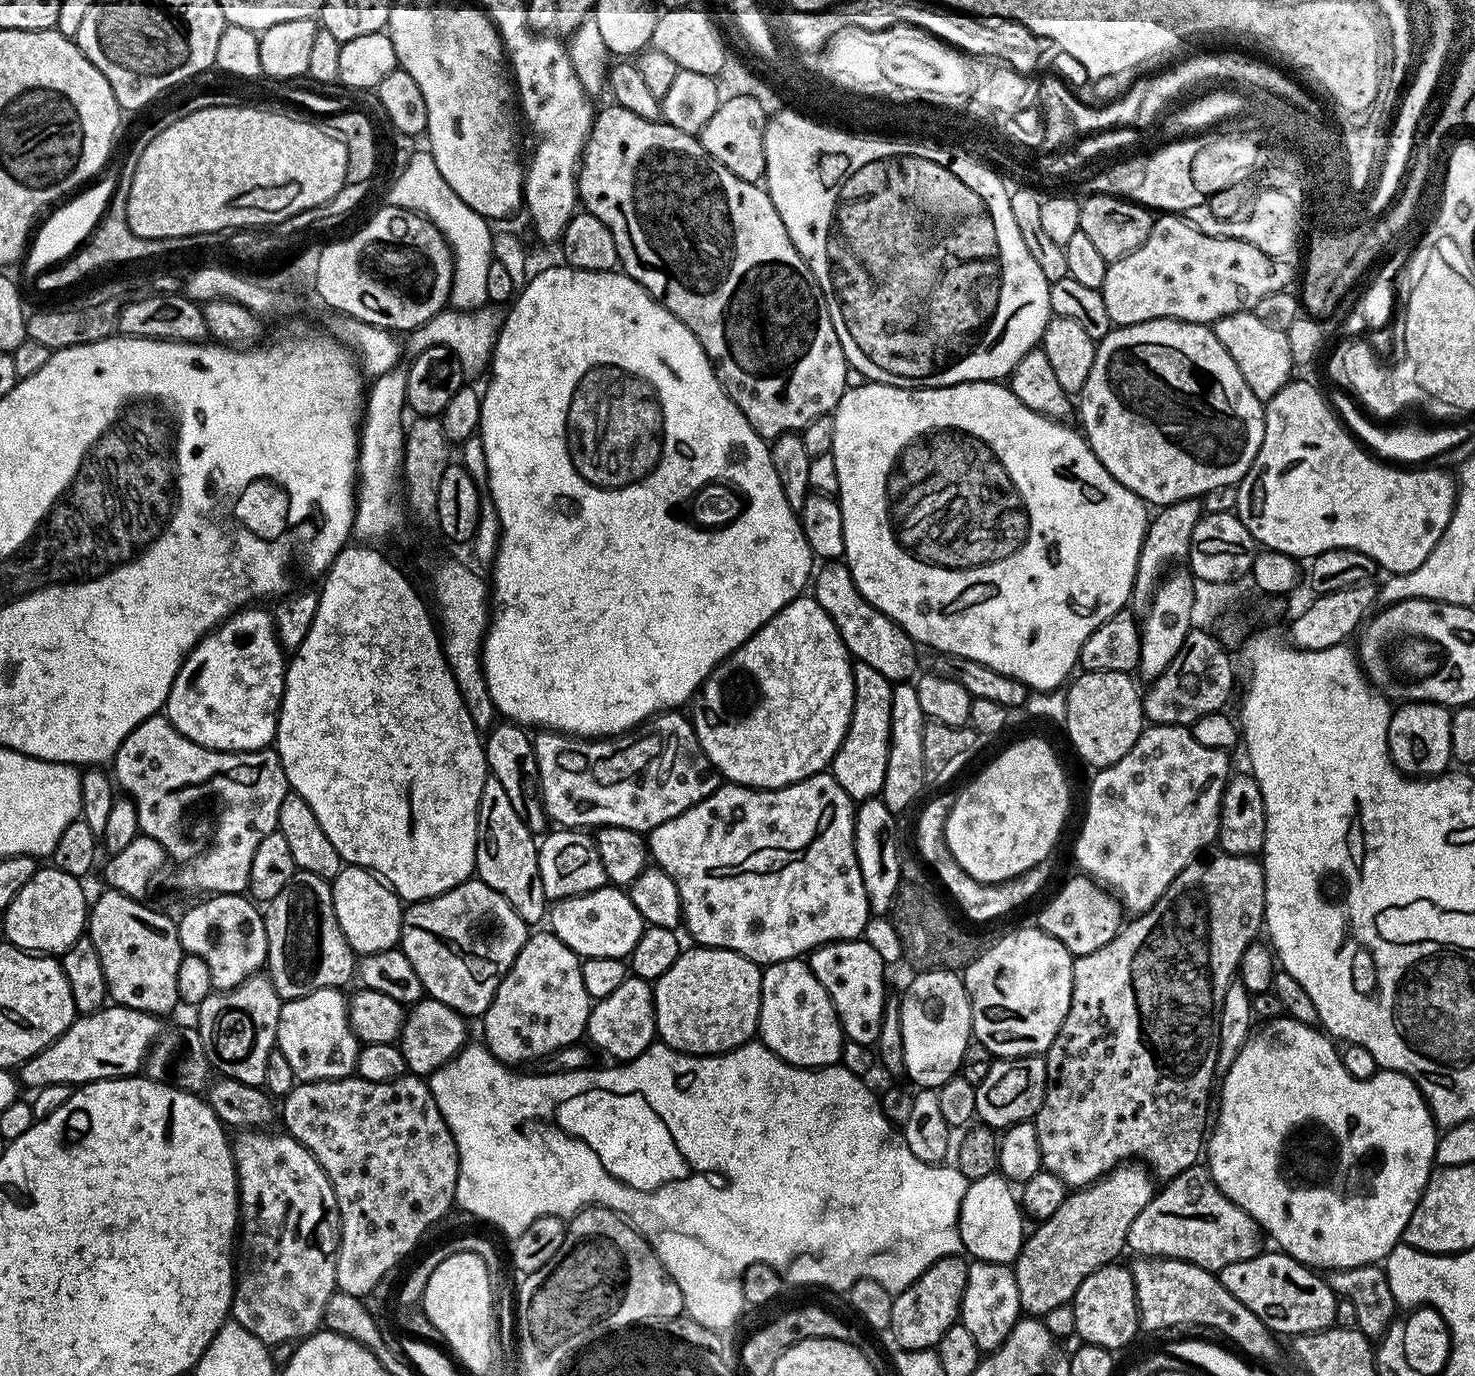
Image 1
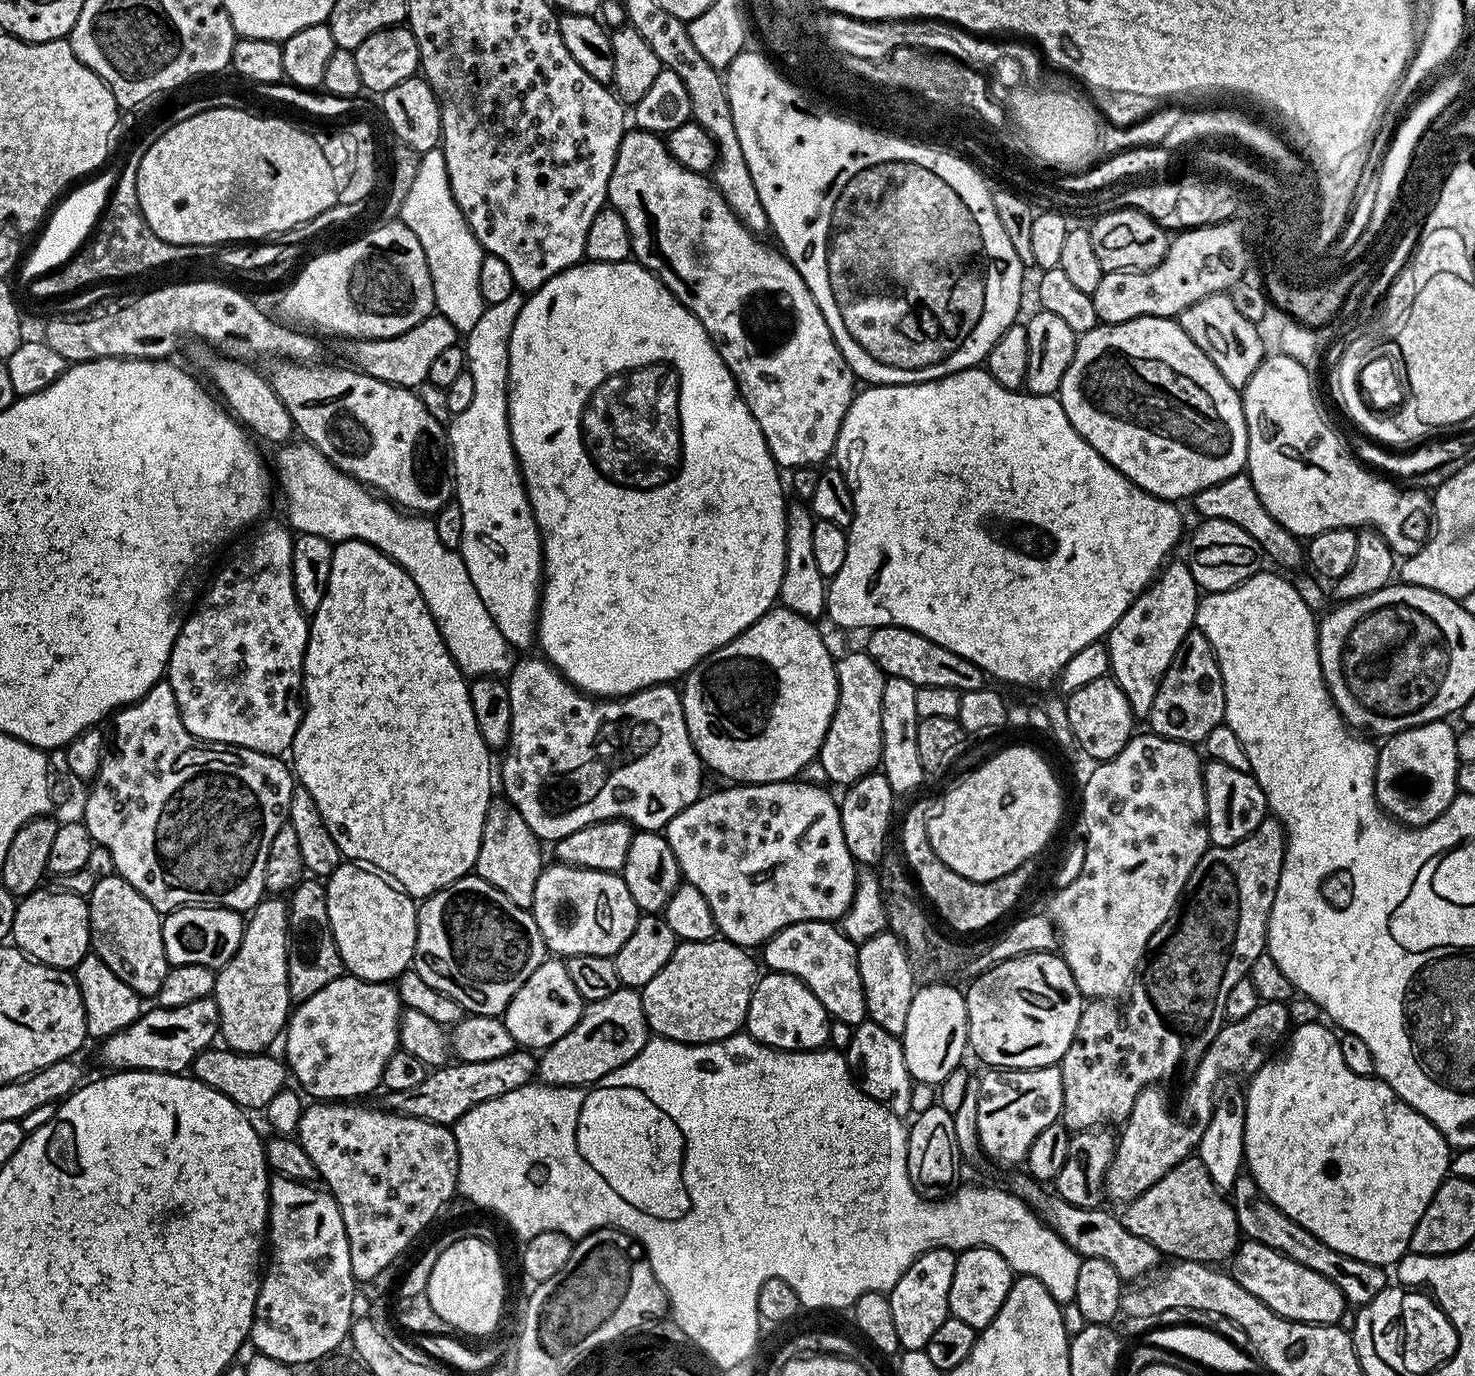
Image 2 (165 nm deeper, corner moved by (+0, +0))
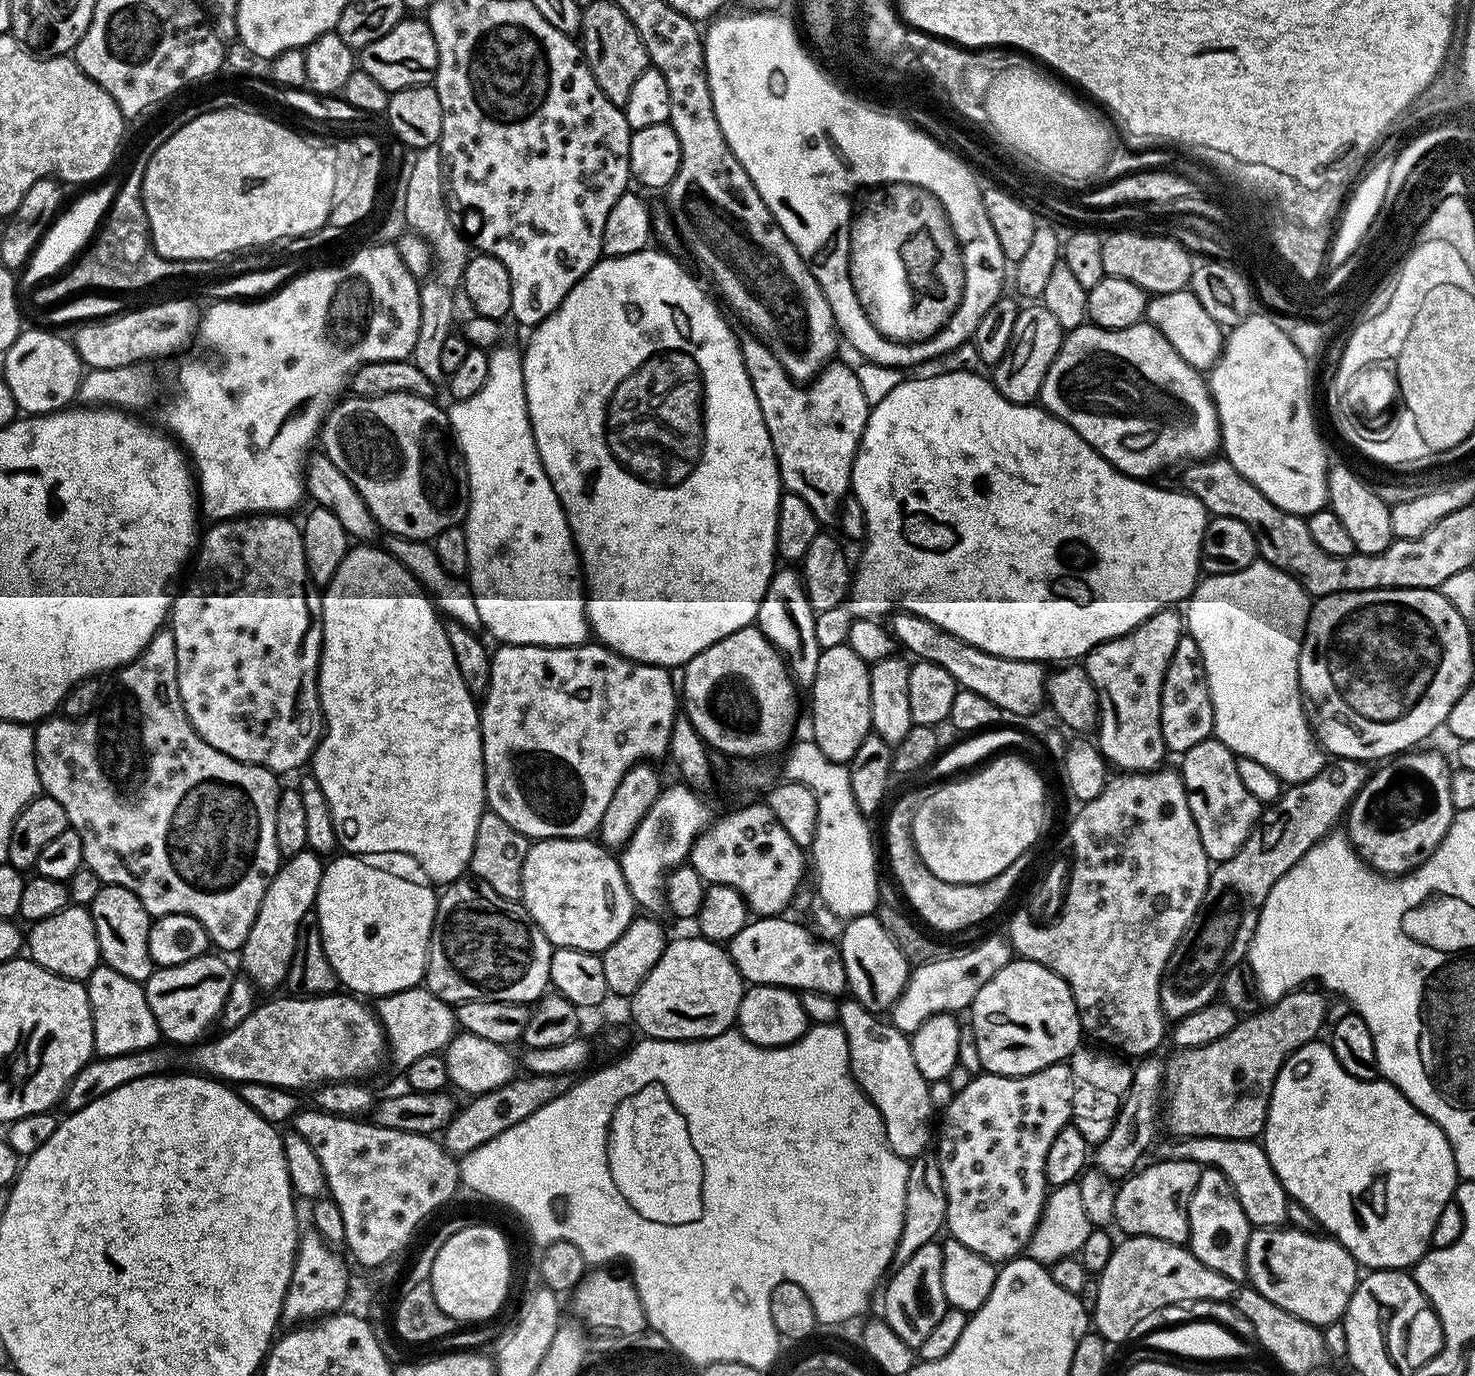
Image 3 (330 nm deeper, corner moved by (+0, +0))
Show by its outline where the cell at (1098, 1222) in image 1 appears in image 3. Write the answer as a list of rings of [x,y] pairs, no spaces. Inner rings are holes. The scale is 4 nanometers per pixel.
[[[1301,986],[1294,992],[1288,992],[1280,1000],[1273,1000],[1267,1006],[1261,1007],[1259,1010],[1245,1015],[1234,1026],[1234,1030],[1230,1030],[1230,1034],[1218,1038],[1218,1042],[1207,1044],[1201,1048],[1182,1048],[1173,1051],[1173,1056],[1166,1060],[1166,1100],[1168,1104],[1168,1128],[1173,1137],[1181,1136],[1213,1136],[1214,1138],[1238,1138],[1239,1140],[1254,1140],[1263,1133],[1266,1126],[1266,1118],[1268,1117],[1268,1107],[1270,1106],[1270,1098],[1274,1090],[1274,1082],[1280,1073],[1280,1067],[1284,1065],[1284,1061],[1288,1057],[1294,1055],[1302,1046],[1306,1046],[1312,1040],[1317,1039],[1321,1035],[1320,1027],[1324,1024],[1324,1019],[1328,1016],[1328,1004],[1324,1001],[1325,993],[1311,992],[1313,989],[1308,986]]]

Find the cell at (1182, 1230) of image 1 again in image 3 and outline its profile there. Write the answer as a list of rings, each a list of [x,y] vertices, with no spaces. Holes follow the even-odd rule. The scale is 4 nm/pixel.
[[[1156,1160],[1151,1163],[1148,1165],[1145,1163],[1139,1170],[1132,1172],[1116,1188],[1113,1210],[1115,1227],[1120,1227],[1124,1231],[1125,1237],[1149,1236],[1150,1238],[1162,1238],[1162,1242],[1187,1245],[1188,1231],[1190,1230],[1188,1207],[1190,1206],[1190,1198],[1198,1186],[1198,1178],[1202,1171],[1201,1165],[1189,1160]]]

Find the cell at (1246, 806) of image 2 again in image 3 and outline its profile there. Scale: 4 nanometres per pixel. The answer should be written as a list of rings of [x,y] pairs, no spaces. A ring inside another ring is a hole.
[[[1215,738],[1198,742],[1198,746],[1190,746],[1190,750],[1179,757],[1178,771],[1190,802],[1190,814],[1194,818],[1194,826],[1198,826],[1202,846],[1212,862],[1230,858],[1240,849],[1242,842],[1246,842],[1256,827],[1262,811],[1254,794],[1250,794],[1250,790],[1242,786],[1242,778],[1238,778],[1236,758],[1235,752]]]

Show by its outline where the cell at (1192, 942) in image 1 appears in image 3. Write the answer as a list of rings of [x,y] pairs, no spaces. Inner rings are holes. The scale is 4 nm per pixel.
[[[1336,758],[1325,763],[1324,769],[1314,778],[1285,787],[1276,803],[1261,811],[1256,827],[1246,838],[1246,842],[1242,842],[1240,849],[1230,858],[1219,861],[1209,871],[1208,889],[1202,898],[1200,909],[1182,934],[1178,946],[1164,967],[1164,976],[1160,979],[1160,1005],[1165,1017],[1173,1021],[1180,1020],[1186,1014],[1194,1014],[1194,1010],[1202,1010],[1202,1006],[1217,999],[1224,975],[1248,955],[1248,943],[1254,938],[1260,907],[1266,902],[1266,894],[1270,894],[1274,882],[1278,882],[1278,878],[1282,878],[1282,874],[1286,874],[1286,870],[1290,870],[1294,862],[1302,859],[1310,846],[1329,835],[1339,825],[1336,824],[1339,820],[1341,823],[1345,819],[1352,806],[1352,799],[1364,788],[1369,775],[1369,765],[1362,760]]]

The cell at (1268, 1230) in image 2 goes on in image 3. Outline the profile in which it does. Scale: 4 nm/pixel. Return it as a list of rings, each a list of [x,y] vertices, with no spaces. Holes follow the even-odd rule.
[[[1181,1136],[1167,1139],[1162,1142],[1160,1140],[1155,1145],[1155,1159],[1189,1160],[1201,1166],[1217,1168],[1230,1182],[1249,1225],[1257,1228],[1274,1228],[1287,1221],[1284,1219],[1288,1216],[1289,1194],[1282,1186],[1282,1182],[1278,1182],[1278,1174],[1274,1174],[1274,1166],[1270,1166],[1270,1158],[1259,1139],[1239,1140],[1213,1136]]]

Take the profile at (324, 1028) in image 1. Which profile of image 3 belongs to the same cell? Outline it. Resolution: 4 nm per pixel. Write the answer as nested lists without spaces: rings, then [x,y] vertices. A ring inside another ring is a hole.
[[[426,986],[407,988],[375,1001],[374,1011],[384,1027],[387,1047],[396,1055],[400,1070],[407,1068],[426,1054],[440,1054],[458,1031],[453,1005],[438,998]]]

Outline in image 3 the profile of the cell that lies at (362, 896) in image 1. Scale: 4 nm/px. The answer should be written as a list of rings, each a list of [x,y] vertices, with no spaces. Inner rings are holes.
[[[355,854],[329,859],[314,909],[326,958],[334,966],[337,981],[343,987],[345,984],[349,993],[364,998],[389,996],[417,987],[425,979],[438,899],[431,883],[407,880],[376,864]]]

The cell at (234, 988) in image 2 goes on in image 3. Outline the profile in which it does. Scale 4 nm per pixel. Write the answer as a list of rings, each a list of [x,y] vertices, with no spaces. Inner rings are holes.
[[[311,850],[287,857],[274,874],[262,898],[262,906],[258,906],[258,918],[254,918],[254,926],[250,926],[250,934],[238,953],[238,959],[244,963],[243,975],[251,980],[261,993],[275,993],[272,991],[283,980],[289,979],[296,939],[300,936],[304,919],[316,907],[316,895],[322,882],[324,866],[325,861]]]

